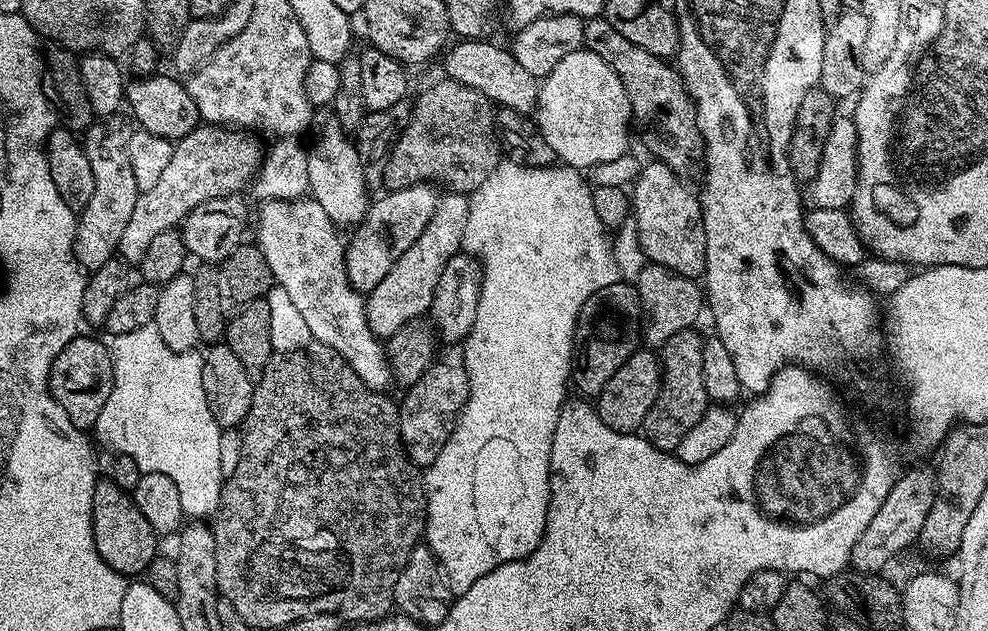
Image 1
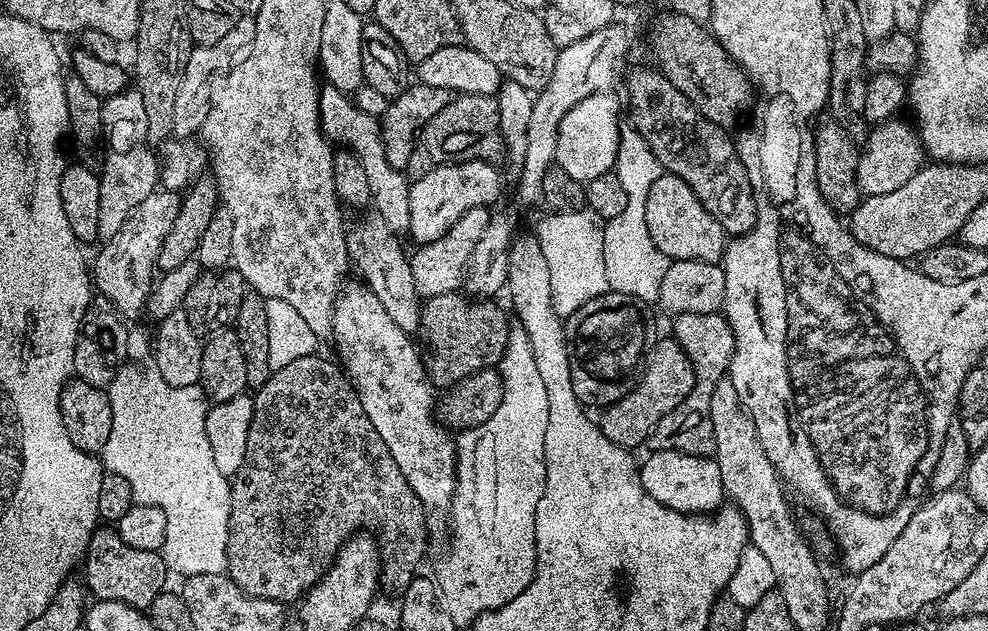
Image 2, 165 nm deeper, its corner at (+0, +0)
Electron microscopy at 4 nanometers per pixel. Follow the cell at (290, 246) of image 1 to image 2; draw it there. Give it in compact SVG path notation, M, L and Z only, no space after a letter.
M356 282L356 284L345 283L342 294L336 297L331 339L336 340L343 371L360 398L364 416L374 426L378 438L386 442L386 450L394 454L394 462L398 462L398 470L402 470L406 482L410 482L410 490L414 490L414 494L425 509L447 509L452 503L452 495L456 489L456 442L450 435L449 429L438 422L434 415L434 400L432 404L434 385L428 378L421 349L419 352L412 345L413 337L400 329L390 315L386 314L382 303L378 302L378 298L365 283Z

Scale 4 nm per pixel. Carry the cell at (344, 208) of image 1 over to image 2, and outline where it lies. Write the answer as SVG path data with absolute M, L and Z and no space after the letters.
M372 212L358 232L347 233L347 254L349 263L360 272L361 281L382 303L386 314L400 329L412 336L420 329L422 300L414 286L412 263L400 240L401 237L390 230L385 220Z

